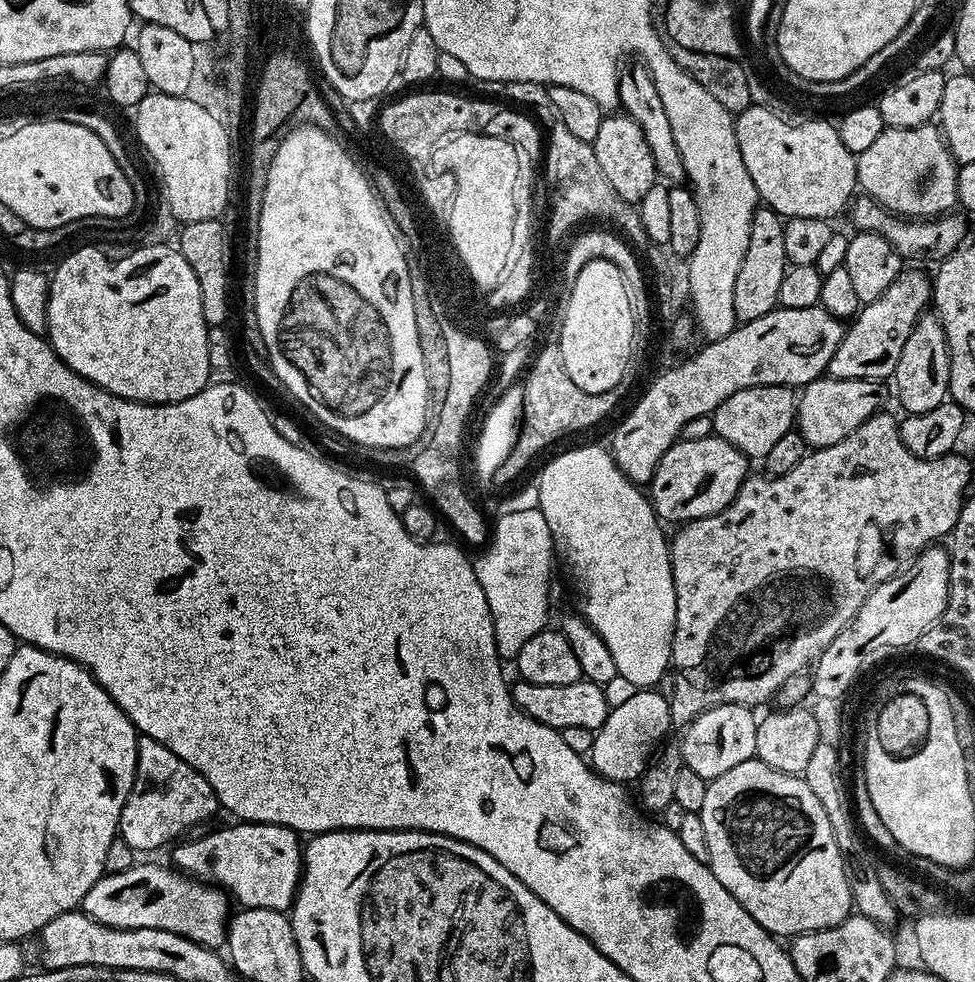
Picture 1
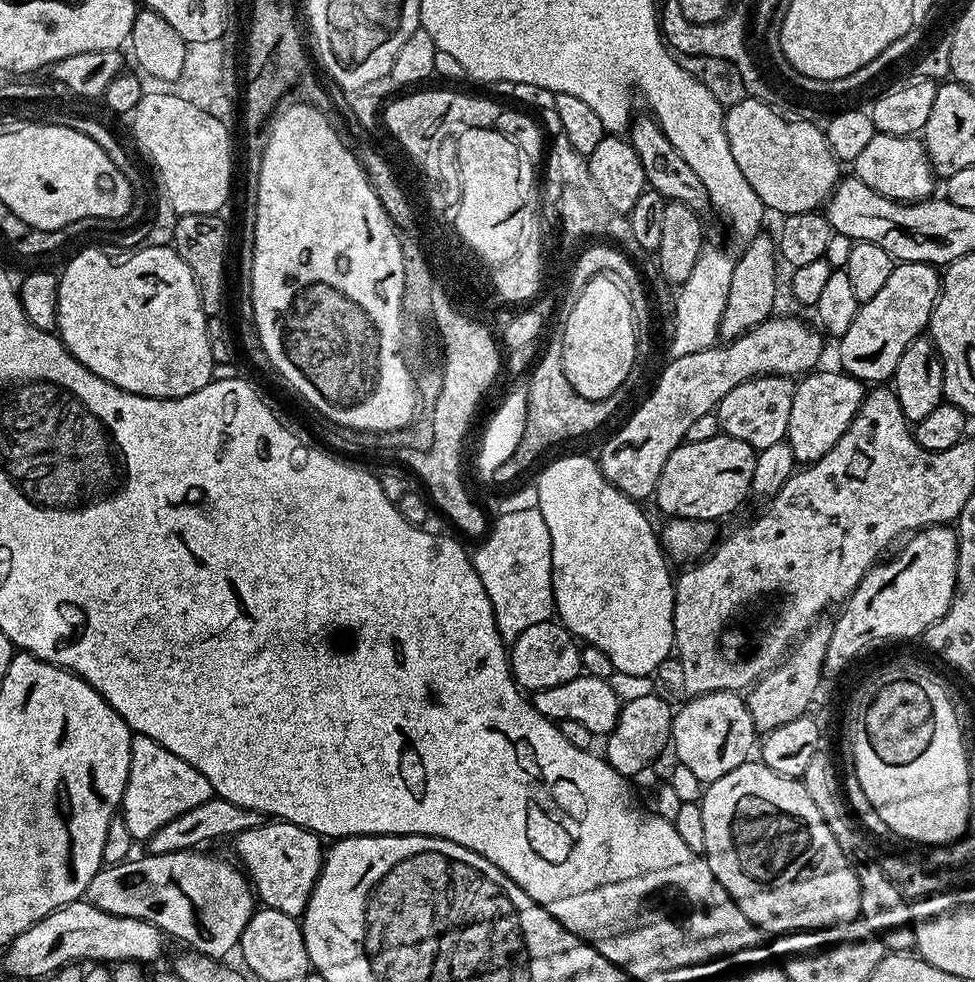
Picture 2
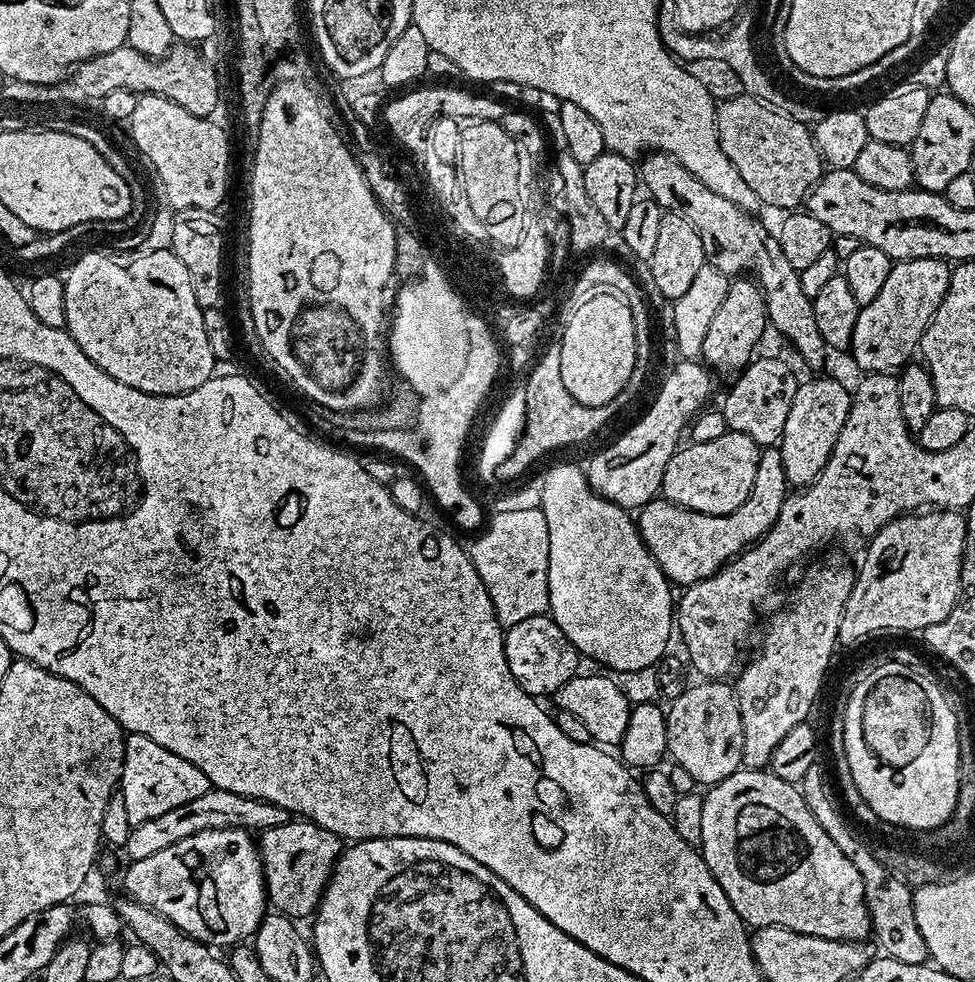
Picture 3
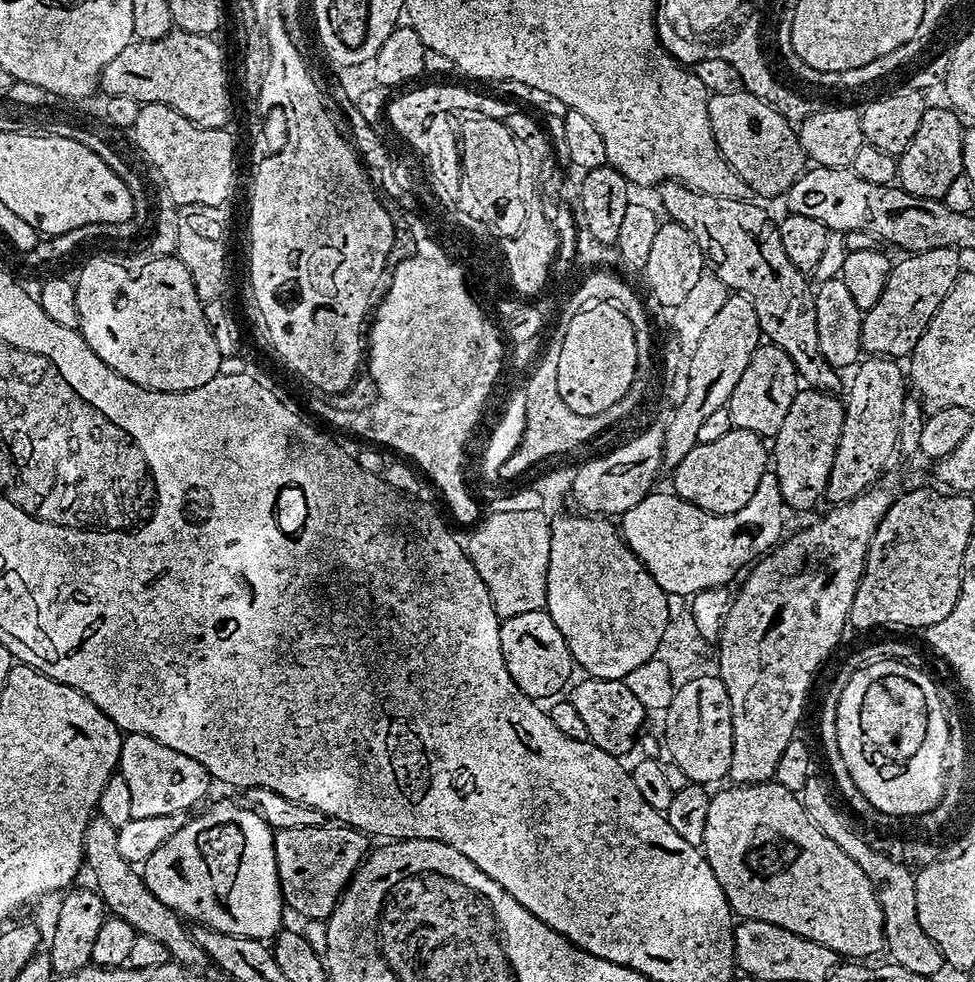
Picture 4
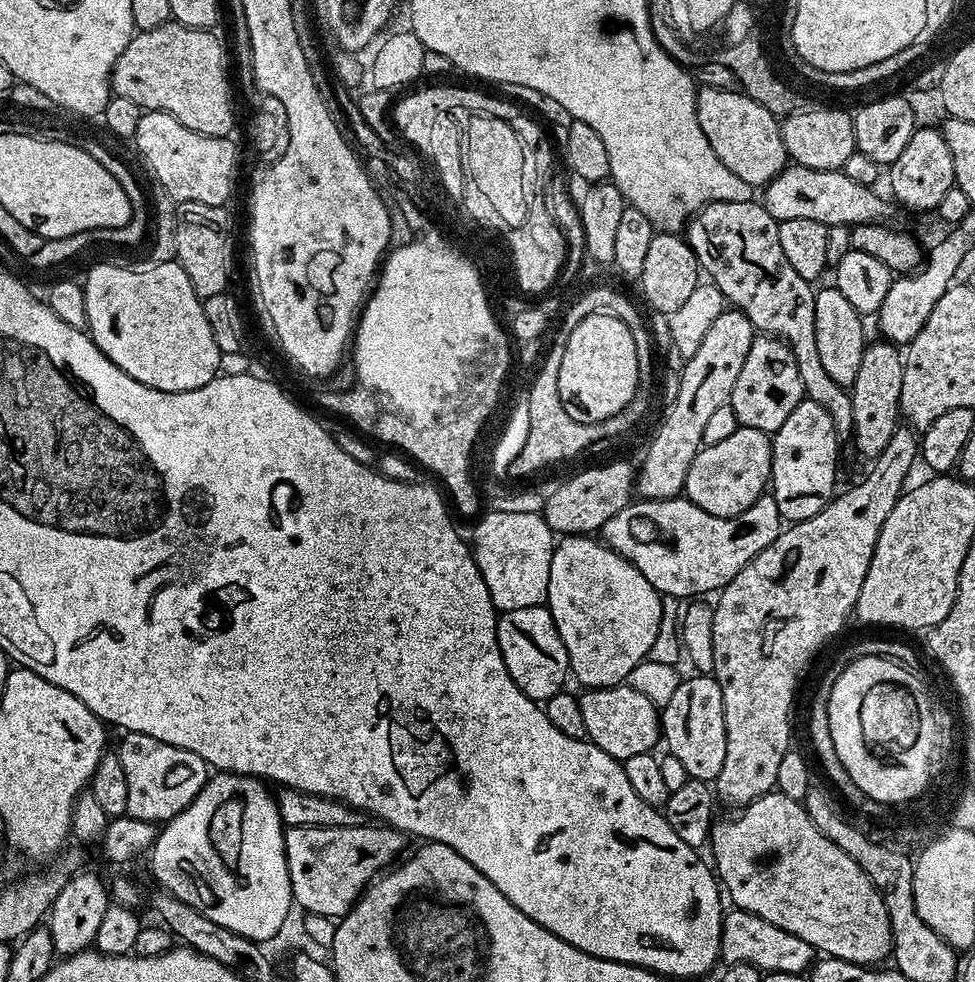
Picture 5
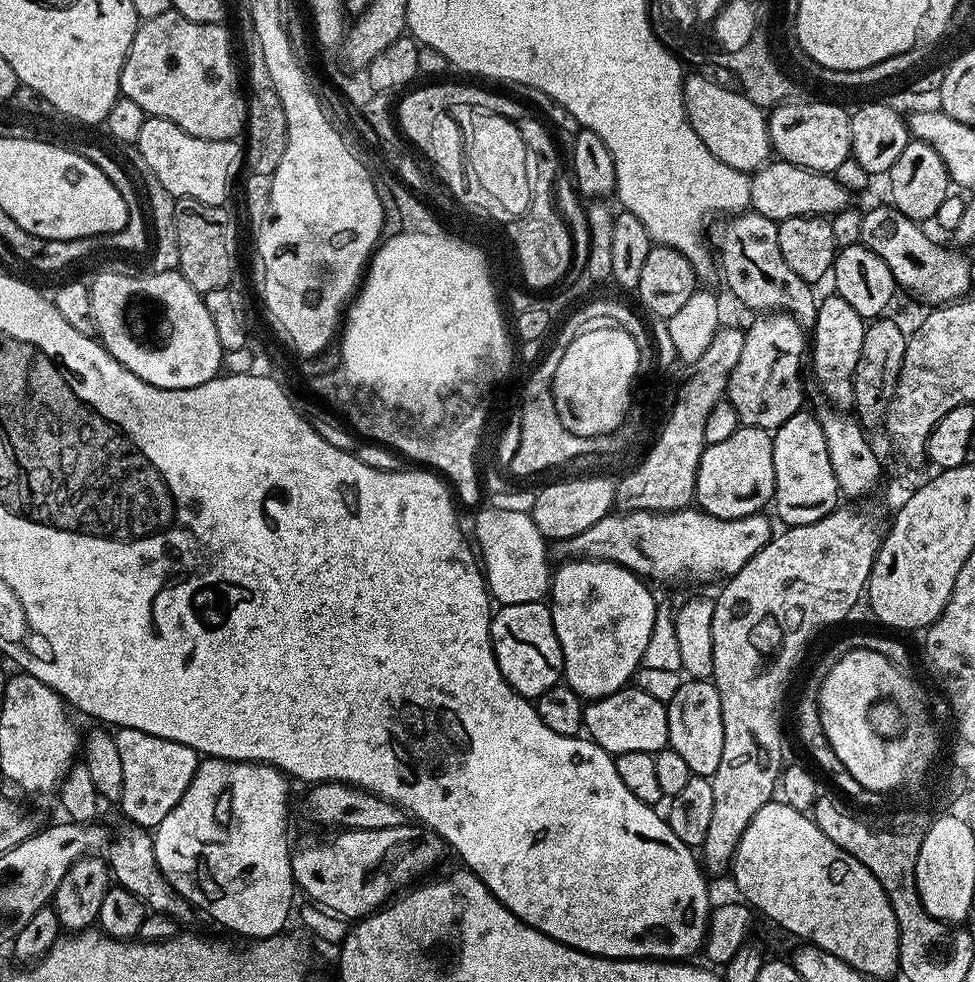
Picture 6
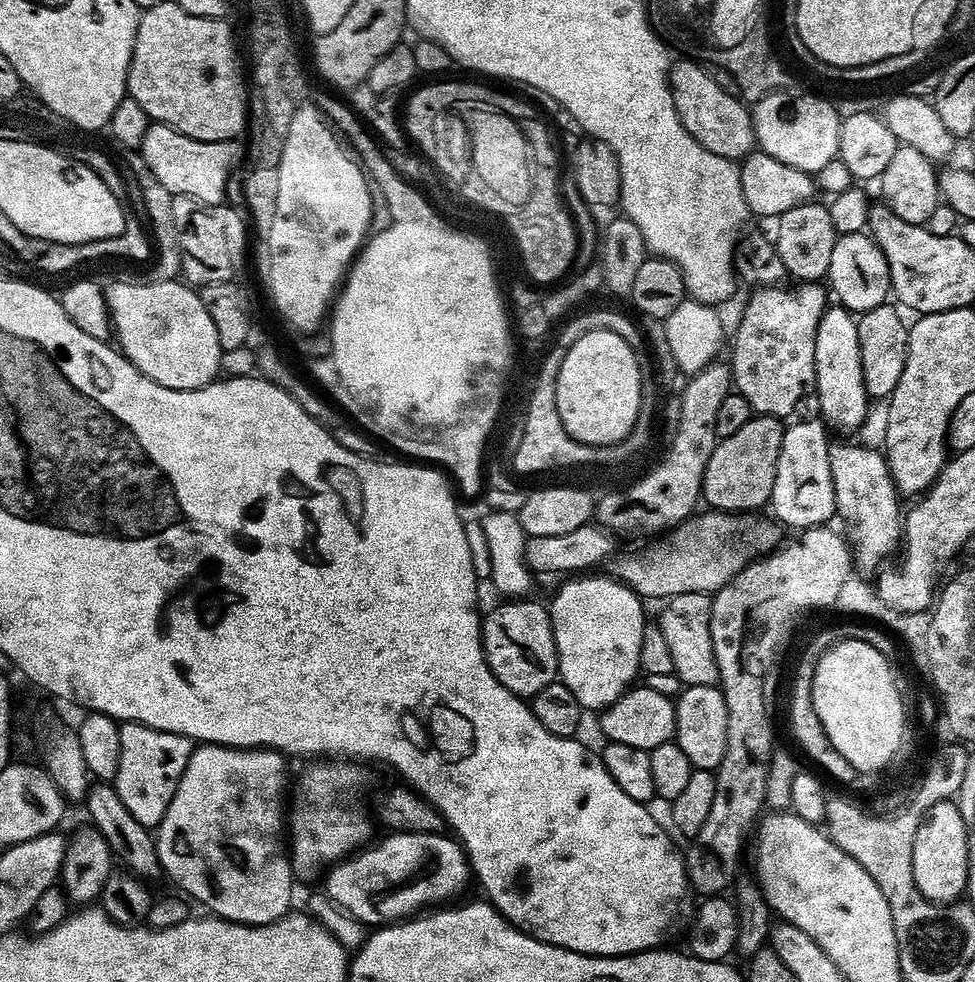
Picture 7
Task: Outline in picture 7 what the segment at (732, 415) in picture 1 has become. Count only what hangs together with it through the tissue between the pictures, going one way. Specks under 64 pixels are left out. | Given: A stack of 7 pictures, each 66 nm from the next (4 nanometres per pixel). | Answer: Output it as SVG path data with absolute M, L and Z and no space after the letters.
M800 282L796 288L785 286L760 286L744 304L744 313L736 324L736 333L732 336L732 360L730 371L735 391L752 408L753 413L762 416L788 415L800 404L804 395L811 393L816 386L816 371L814 370L814 346L818 334L818 322L822 318L826 301L826 288L820 282Z

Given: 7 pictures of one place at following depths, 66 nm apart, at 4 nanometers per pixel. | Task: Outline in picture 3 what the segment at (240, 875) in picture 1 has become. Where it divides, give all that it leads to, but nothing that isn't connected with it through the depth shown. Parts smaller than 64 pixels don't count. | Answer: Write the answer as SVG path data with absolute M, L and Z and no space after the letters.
M290 818L282 826L274 826L270 830L259 833L258 847L260 850L260 864L264 867L264 886L266 900L272 904L277 913L289 918L296 916L311 917L315 913L328 881L332 879L332 871L342 853L342 841L330 830L319 828L303 818Z

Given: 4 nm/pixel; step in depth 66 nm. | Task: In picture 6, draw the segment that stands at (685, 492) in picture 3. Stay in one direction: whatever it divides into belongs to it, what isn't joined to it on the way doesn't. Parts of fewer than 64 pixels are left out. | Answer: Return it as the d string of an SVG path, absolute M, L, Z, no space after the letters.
M742 426L723 442L705 447L698 462L695 503L701 512L714 518L733 520L764 512L776 495L773 433L766 428Z

